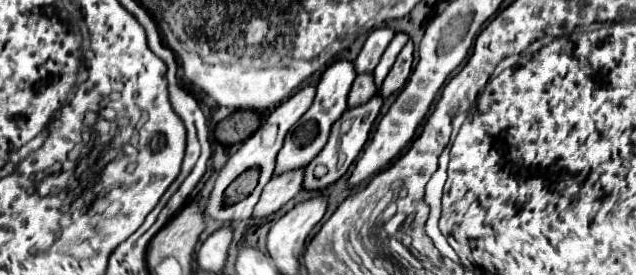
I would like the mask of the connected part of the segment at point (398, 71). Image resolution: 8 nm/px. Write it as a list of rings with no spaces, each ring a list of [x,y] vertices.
[[[409,41],[409,43],[401,49],[401,53],[399,53],[395,65],[391,67],[389,75],[385,77],[383,85],[381,85],[379,91],[377,91],[381,99],[391,97],[395,91],[399,91],[399,89],[405,85],[405,81],[407,81],[407,77],[409,77],[409,73],[411,73],[411,63],[413,63],[413,43]]]

